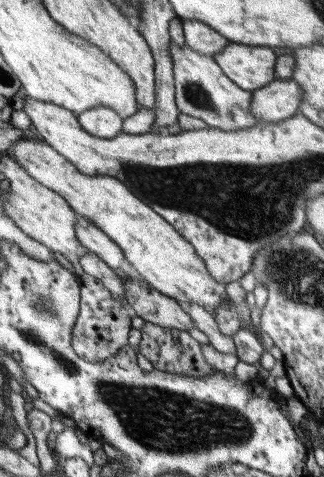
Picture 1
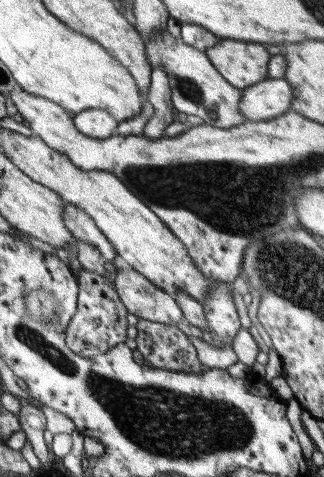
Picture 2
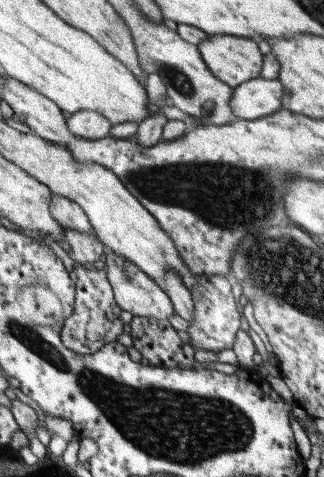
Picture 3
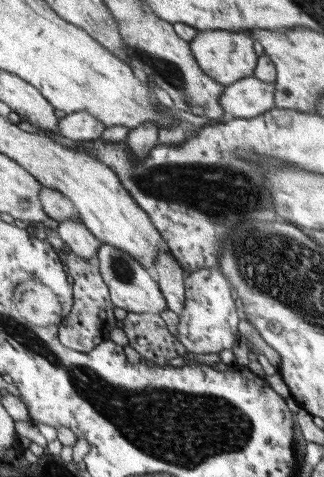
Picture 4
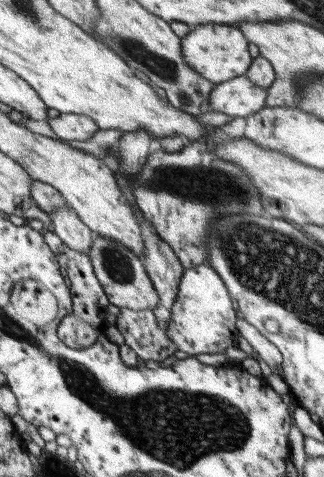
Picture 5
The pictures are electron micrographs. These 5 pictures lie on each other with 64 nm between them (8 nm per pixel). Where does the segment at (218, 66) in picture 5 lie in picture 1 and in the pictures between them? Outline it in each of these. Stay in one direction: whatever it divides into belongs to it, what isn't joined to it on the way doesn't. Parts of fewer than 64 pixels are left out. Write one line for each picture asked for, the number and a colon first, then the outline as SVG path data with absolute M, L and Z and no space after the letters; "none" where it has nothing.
1: M227 42L227 46L211 58L219 64L221 74L245 92L265 88L265 84L273 84L275 80L277 56L271 48Z
2: M221 38L217 44L205 48L203 52L217 74L225 78L227 86L243 90L251 84L267 80L269 54L261 44Z
3: M215 34L197 44L197 52L205 62L209 74L225 86L235 88L247 80L261 76L263 56L257 44L247 38Z
4: M195 30L193 40L189 40L189 54L193 54L193 60L197 62L199 70L213 78L213 82L227 86L237 80L245 80L247 76L253 76L253 68L257 66L257 58L251 48L253 40L245 32L227 32L227 30Z

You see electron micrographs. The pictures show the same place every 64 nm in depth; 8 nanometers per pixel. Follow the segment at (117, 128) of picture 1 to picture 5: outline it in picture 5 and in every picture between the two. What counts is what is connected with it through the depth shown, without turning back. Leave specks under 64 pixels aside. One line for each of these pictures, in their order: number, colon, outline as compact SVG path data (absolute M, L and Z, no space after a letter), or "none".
2: M103 110L77 112L73 116L73 124L75 124L77 132L81 132L83 136L89 136L89 138L95 138L95 140L105 140L105 138L113 136L115 128L117 128L117 120L113 116L109 116L109 112L103 112Z
3: M89 110L71 114L65 120L65 126L69 128L69 132L73 136L83 138L83 140L101 140L111 130L111 122L105 116L101 116L97 112L89 112Z
4: M77 112L77 114L63 116L57 122L57 128L59 128L57 134L61 134L63 138L85 144L85 142L95 142L105 130L105 124L101 124L95 116L87 112Z
5: M59 114L55 118L47 118L49 128L59 140L87 140L91 138L99 128L89 116L77 116L77 114Z

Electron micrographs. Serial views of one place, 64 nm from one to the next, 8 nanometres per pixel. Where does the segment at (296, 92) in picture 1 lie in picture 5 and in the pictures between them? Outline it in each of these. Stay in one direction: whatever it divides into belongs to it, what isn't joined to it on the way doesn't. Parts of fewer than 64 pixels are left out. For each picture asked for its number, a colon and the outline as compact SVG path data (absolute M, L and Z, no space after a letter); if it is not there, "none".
2: M261 80L241 90L239 112L247 122L269 120L289 110L293 92L283 80Z
3: M253 78L245 84L233 88L229 96L229 108L237 120L255 120L267 114L273 114L281 108L283 88L277 80L261 80Z
4: M251 76L245 80L237 80L233 84L227 84L221 90L221 96L217 98L221 110L227 118L255 118L269 108L273 108L273 84L263 84Z
5: M237 76L233 80L213 84L213 92L209 92L209 106L215 112L223 112L233 118L245 118L265 106L265 90L267 88L249 84L245 76Z

